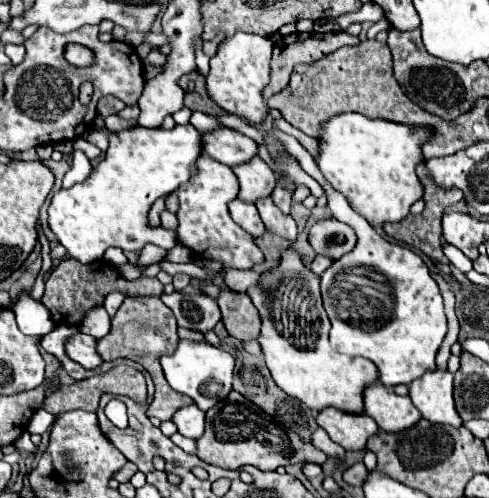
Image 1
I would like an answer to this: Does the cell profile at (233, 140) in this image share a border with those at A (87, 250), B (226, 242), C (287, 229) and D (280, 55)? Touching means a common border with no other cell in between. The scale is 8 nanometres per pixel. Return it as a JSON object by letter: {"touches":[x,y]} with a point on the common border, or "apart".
{"A":{"touches":[200,143]},"B":{"touches":[217,160]},"C":"apart","D":"apart"}

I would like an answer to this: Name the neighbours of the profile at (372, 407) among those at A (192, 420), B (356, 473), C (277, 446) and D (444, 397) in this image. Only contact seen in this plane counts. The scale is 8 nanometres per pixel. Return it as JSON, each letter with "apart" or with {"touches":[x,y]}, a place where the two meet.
{"A":"apart","B":"apart","C":"apart","D":{"touches":[415,406]}}

